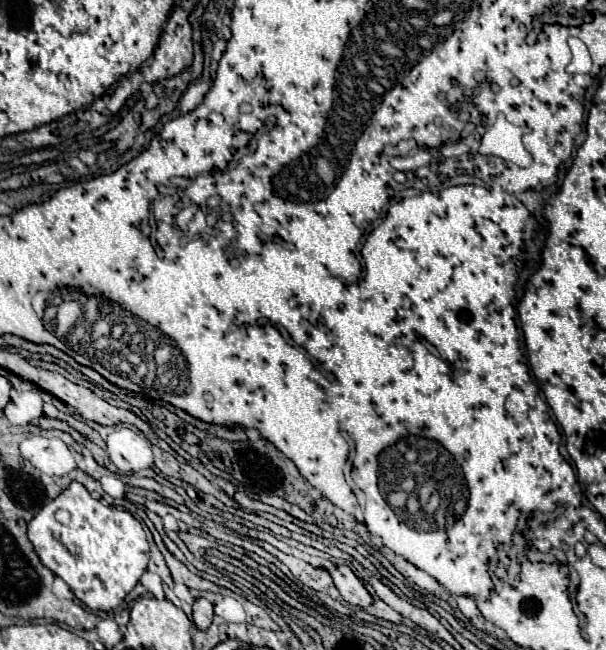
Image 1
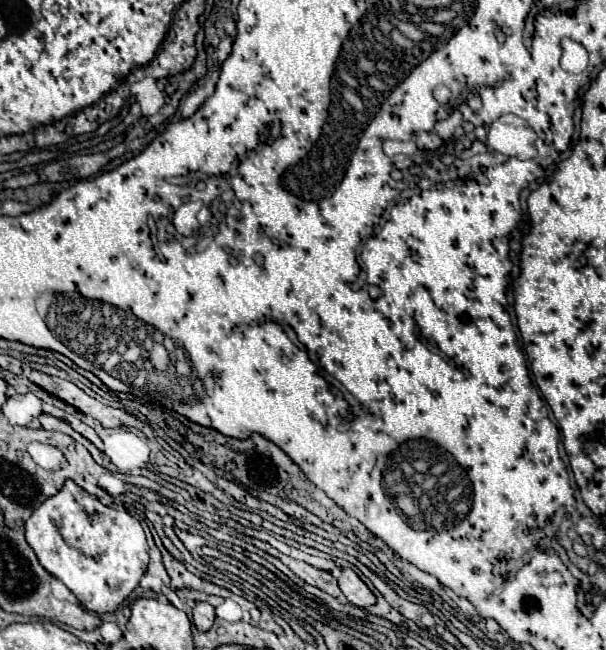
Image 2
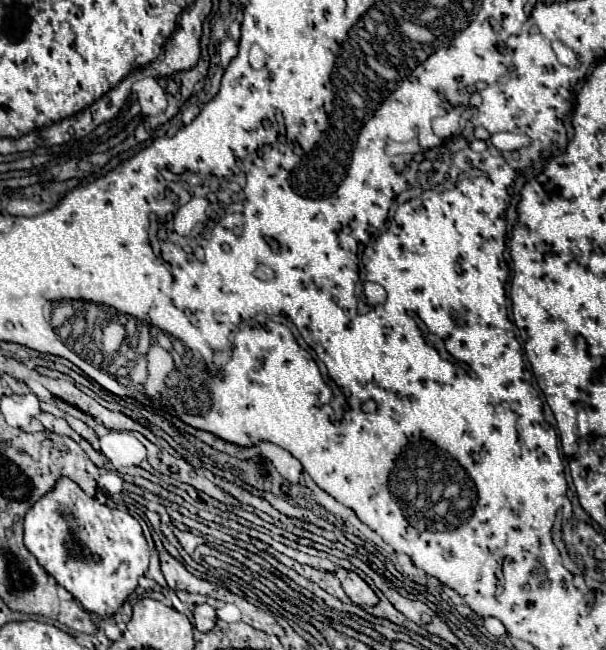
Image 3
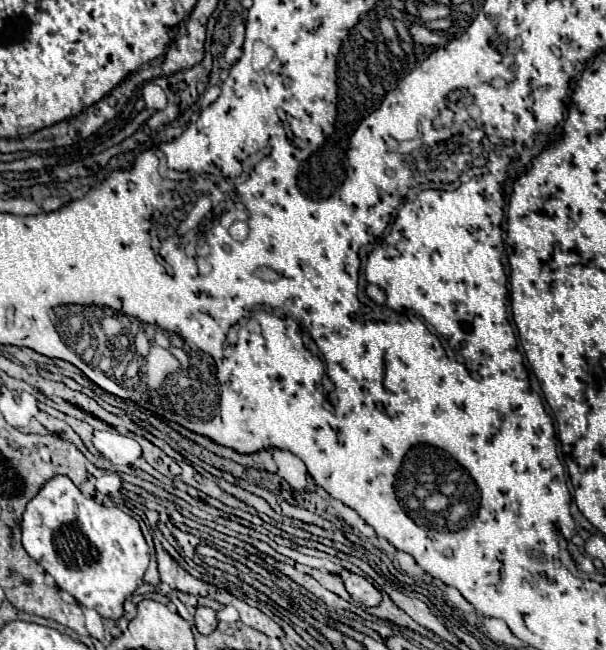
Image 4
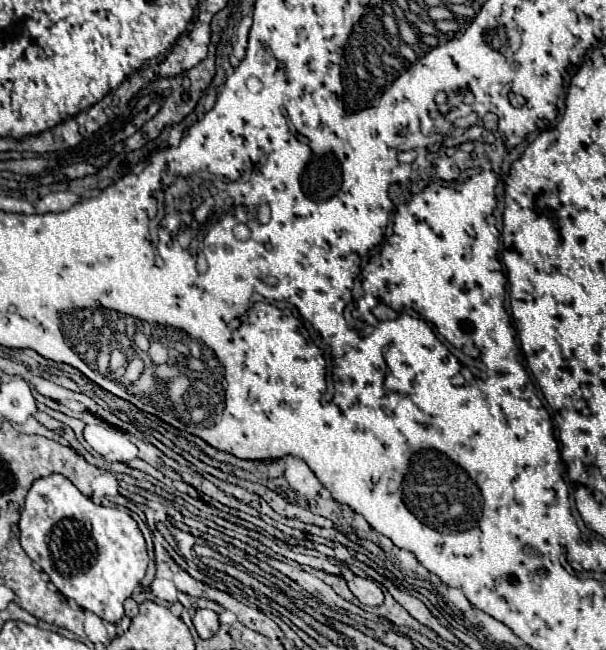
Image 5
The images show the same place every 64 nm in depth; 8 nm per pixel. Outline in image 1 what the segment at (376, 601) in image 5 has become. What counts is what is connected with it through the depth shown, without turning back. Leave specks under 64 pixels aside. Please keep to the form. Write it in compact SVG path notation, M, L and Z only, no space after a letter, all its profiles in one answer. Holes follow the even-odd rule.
M340 564L340 566L330 566L328 570L334 580L334 586L338 588L338 592L348 604L354 604L360 608L368 608L372 604L372 596L368 594L364 584L354 576L350 568L344 568L344 564Z

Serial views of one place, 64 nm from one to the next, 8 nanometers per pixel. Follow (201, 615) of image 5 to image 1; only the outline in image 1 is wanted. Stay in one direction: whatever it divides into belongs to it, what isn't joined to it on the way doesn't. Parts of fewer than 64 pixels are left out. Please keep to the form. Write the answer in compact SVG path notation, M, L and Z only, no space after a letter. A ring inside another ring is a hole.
M196 598L194 606L192 606L192 620L196 624L196 628L206 630L212 624L214 618L214 608L206 598Z

